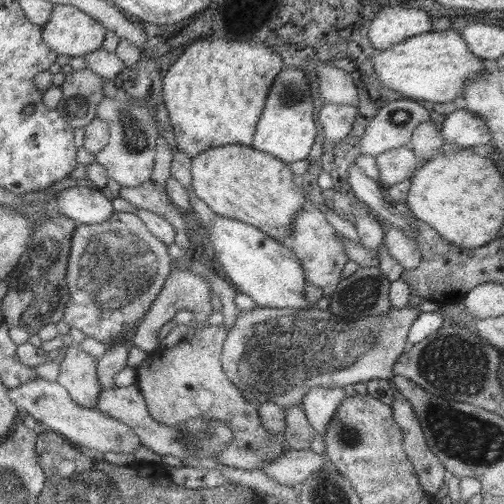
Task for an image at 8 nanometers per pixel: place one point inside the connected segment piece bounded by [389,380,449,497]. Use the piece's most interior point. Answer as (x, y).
(432, 475)

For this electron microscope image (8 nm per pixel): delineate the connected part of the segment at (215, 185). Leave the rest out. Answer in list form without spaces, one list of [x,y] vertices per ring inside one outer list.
[[[239,144],[209,148],[188,163],[196,196],[216,215],[251,224],[273,239],[289,244],[292,221],[304,207],[306,195],[294,182],[289,165],[267,152]]]

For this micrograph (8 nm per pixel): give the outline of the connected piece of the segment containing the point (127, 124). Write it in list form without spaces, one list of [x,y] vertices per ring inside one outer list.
[[[119,90],[114,98],[102,98],[98,103],[96,117],[108,122],[111,133],[108,144],[95,154],[94,162],[101,164],[109,178],[114,178],[124,189],[133,190],[148,181],[155,164],[156,142],[161,134],[149,110],[140,103],[130,101],[130,96]]]

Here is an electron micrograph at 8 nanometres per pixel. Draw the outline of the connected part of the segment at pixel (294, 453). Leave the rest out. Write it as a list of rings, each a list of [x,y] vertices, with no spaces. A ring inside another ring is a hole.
[[[311,449],[287,450],[276,460],[266,462],[262,471],[282,485],[295,487],[304,482],[310,474],[322,470],[325,454],[318,454]]]

